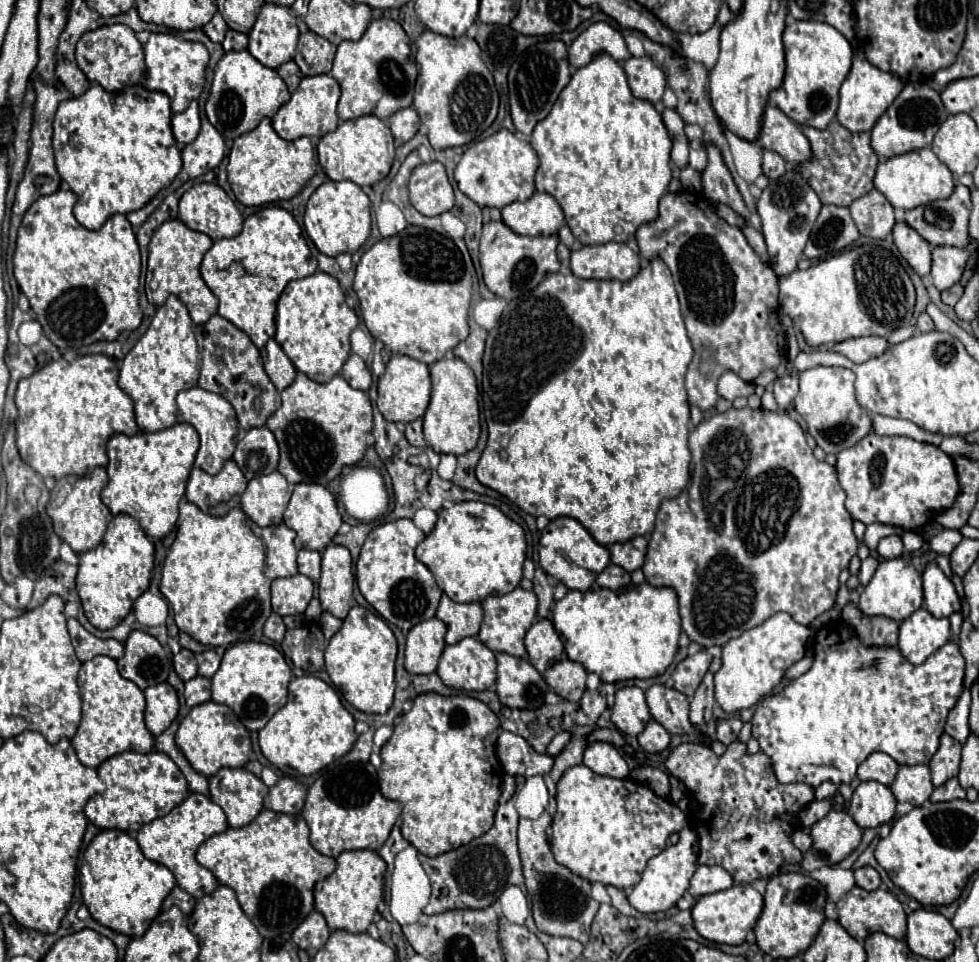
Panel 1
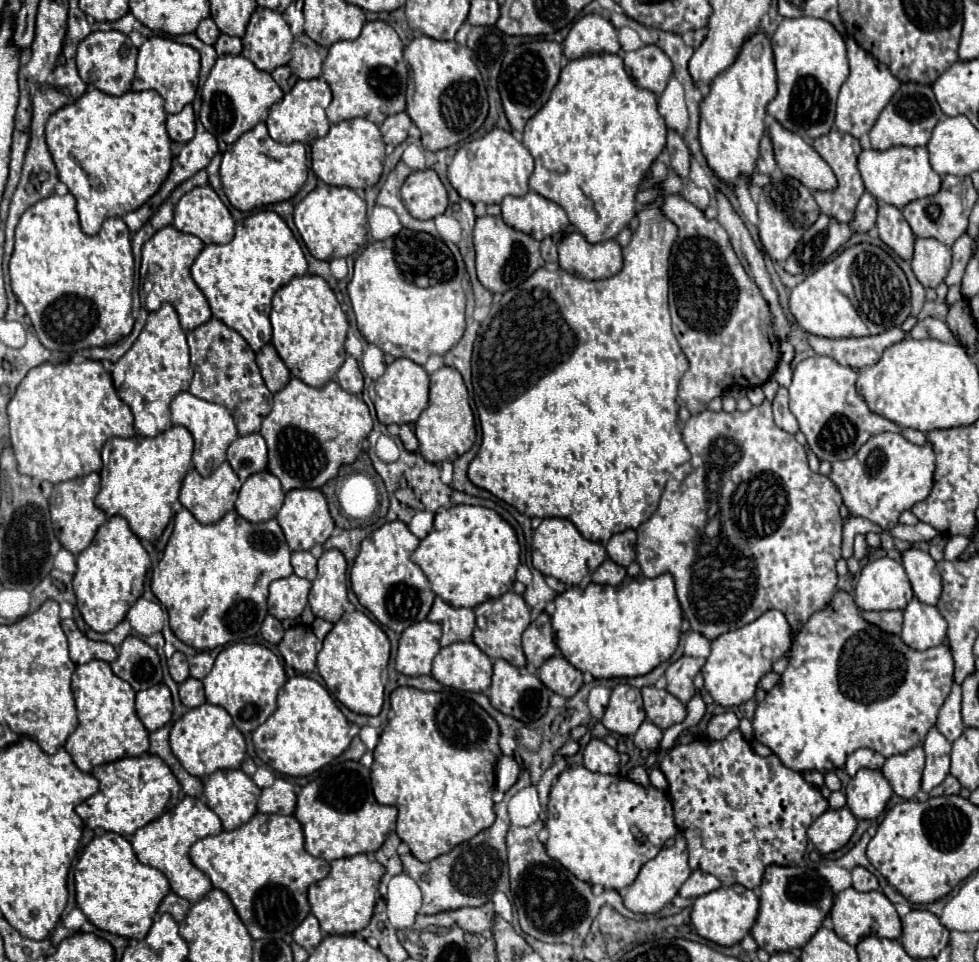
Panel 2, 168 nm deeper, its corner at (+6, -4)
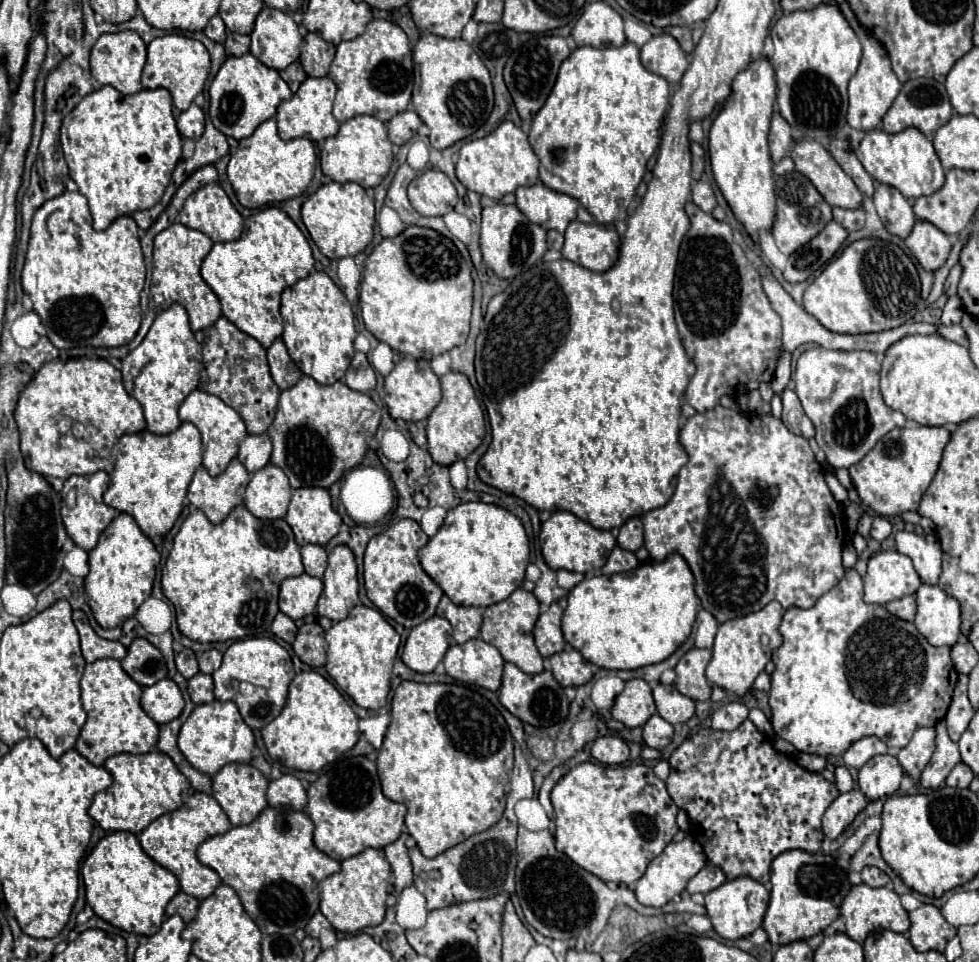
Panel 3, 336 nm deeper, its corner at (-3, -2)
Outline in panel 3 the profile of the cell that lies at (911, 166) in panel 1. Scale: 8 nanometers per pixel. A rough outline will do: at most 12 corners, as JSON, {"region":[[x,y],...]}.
{"region":[[917,128],[865,132],[871,178],[905,198],[937,192],[945,170]]}

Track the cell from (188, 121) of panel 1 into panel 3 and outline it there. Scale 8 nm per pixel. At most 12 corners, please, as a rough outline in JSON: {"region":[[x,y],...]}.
{"region":[[191,104],[177,116],[177,128],[185,138],[203,134],[205,114]]}

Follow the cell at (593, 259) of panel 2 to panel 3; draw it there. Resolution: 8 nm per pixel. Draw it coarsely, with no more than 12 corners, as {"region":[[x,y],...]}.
{"region":[[573,220],[563,258],[605,272],[617,260],[615,228]]}

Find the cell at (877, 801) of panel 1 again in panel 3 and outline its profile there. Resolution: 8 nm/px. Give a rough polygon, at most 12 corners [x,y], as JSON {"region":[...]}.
{"region":[[891,754],[873,756],[859,770],[869,800],[897,792],[903,768]]}

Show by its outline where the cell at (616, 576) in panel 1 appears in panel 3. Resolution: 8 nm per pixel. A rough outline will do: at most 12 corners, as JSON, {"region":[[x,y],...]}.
{"region":[[615,546],[601,572],[631,572],[639,566],[633,552]]}

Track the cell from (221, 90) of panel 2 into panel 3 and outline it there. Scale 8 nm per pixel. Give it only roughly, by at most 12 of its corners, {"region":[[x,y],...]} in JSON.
{"region":[[253,54],[211,82],[209,116],[241,140],[293,94]]}

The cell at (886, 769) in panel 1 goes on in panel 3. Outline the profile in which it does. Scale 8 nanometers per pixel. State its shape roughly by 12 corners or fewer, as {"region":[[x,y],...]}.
{"region":[[877,736],[853,742],[845,766],[861,768],[869,758],[887,754],[889,748]]}

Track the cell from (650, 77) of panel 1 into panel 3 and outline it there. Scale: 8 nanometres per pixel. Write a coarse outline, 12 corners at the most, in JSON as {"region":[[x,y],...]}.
{"region":[[671,34],[653,36],[641,48],[641,62],[669,82],[689,66]]}

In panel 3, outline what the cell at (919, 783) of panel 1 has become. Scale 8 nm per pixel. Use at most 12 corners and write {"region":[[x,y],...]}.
{"region":[[917,728],[897,760],[913,782],[935,750],[935,728]]}

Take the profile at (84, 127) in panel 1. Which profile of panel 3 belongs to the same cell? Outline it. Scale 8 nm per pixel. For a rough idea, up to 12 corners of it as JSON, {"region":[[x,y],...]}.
{"region":[[111,86],[61,148],[95,230],[153,208],[181,160],[169,90]]}

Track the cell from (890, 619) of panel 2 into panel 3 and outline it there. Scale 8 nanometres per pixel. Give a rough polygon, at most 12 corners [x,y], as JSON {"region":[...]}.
{"region":[[915,594],[885,606],[901,620],[915,618]]}

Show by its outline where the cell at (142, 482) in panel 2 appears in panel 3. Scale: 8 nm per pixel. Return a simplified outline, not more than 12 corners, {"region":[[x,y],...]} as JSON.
{"region":[[197,426],[125,434],[105,504],[165,536],[203,442]]}

